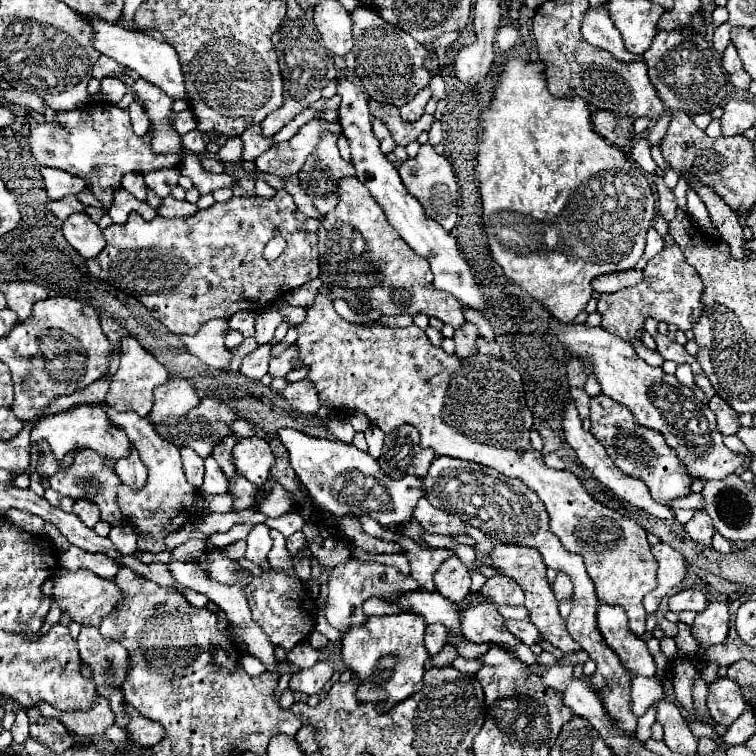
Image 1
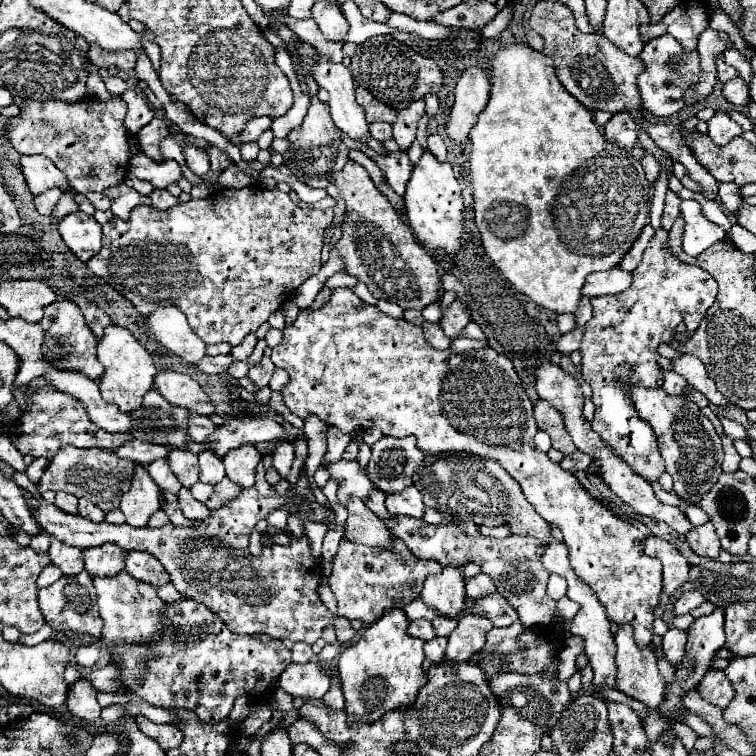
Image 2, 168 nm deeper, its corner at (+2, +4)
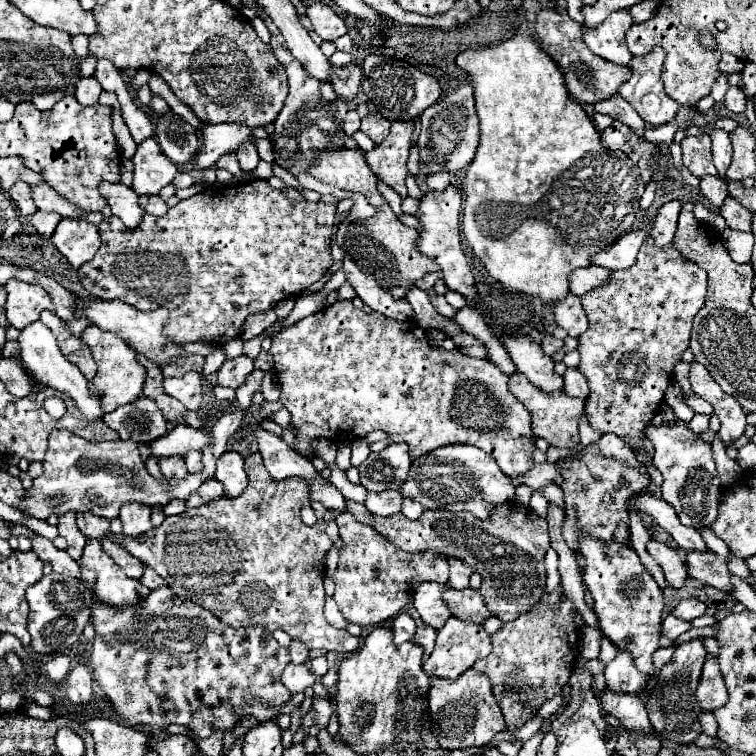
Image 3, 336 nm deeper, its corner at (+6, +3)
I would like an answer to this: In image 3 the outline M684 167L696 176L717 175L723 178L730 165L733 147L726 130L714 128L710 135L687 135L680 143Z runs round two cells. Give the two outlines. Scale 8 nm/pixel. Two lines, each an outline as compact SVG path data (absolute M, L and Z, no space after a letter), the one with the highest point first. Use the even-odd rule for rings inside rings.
M714 128L709 136L711 139L711 158L713 158L718 178L723 178L733 153L730 134L726 130Z
M708 134L687 135L680 143L684 167L696 176L717 175L711 158L711 139Z

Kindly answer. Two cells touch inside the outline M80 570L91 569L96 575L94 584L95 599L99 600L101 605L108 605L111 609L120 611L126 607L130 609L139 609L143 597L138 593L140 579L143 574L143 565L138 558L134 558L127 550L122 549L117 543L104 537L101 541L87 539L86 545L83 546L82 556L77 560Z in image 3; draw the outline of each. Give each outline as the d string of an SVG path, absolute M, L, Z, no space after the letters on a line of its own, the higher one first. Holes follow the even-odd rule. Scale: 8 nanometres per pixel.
M106 537L101 540L101 547L103 553L107 554L107 557L112 558L113 562L118 564L128 576L134 579L141 578L143 565L138 558L134 558L127 550L122 549L122 546L110 541Z
M87 539L82 556L77 560L80 570L91 569L96 575L94 584L95 599L101 605L120 611L126 607L139 609L143 597L138 593L140 579L131 578L112 558L103 553L101 541Z

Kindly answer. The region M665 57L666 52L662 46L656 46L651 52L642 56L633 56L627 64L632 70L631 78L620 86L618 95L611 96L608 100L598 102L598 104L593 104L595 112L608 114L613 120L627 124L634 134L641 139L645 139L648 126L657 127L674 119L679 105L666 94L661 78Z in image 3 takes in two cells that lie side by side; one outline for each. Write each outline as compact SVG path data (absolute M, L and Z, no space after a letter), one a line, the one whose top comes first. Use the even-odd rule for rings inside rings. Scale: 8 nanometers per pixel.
M656 46L651 52L642 56L633 56L630 59L629 68L632 70L631 78L620 86L618 95L624 98L648 126L657 127L667 124L674 119L678 111L678 103L670 98L664 90L661 78L662 65L666 57L666 52L662 46Z
M620 95L611 96L608 100L593 105L595 112L608 114L613 120L619 120L627 124L638 138L645 139L645 132L648 129L647 123L640 118L638 112L632 108L631 104L621 98Z

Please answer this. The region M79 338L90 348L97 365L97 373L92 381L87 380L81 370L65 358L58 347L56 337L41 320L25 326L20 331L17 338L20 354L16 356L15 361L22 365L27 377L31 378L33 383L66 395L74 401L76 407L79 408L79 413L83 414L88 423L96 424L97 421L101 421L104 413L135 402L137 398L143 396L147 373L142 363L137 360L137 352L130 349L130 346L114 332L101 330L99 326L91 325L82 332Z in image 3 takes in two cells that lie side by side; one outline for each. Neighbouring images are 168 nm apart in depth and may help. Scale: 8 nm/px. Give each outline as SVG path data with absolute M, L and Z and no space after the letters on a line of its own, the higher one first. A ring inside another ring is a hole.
M41 320L33 322L29 326L25 326L20 331L17 342L20 348L20 354L16 356L15 361L22 365L27 377L31 378L33 383L49 387L60 394L66 395L71 401L74 401L76 407L79 408L79 413L83 414L88 423L96 424L101 421L102 415L105 413L102 410L100 400L97 398L89 386L89 380L84 377L81 370L75 364L70 363L61 353L60 347L56 341L56 337L48 326L45 326Z
M88 326L79 338L90 348L94 361L97 365L97 373L94 379L89 381L93 394L97 396L105 413L114 411L122 405L135 402L143 396L146 380L146 370L142 363L137 360L137 352L130 349L118 335L109 330L101 330L99 326Z

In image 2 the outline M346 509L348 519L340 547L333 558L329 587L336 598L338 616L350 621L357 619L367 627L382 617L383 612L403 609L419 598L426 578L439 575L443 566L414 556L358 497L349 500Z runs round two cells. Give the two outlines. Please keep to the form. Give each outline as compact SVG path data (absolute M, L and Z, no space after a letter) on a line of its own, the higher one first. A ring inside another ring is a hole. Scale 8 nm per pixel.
M358 497L349 500L346 504L348 519L343 532L347 541L353 541L374 548L391 548L393 538L385 523L374 514L365 502Z
M395 536L391 548L374 548L342 538L333 558L334 567L329 577L329 587L336 598L338 616L346 620L361 621L370 626L383 612L403 609L405 605L419 598L426 578L439 575L443 566L427 559L414 556L403 541Z

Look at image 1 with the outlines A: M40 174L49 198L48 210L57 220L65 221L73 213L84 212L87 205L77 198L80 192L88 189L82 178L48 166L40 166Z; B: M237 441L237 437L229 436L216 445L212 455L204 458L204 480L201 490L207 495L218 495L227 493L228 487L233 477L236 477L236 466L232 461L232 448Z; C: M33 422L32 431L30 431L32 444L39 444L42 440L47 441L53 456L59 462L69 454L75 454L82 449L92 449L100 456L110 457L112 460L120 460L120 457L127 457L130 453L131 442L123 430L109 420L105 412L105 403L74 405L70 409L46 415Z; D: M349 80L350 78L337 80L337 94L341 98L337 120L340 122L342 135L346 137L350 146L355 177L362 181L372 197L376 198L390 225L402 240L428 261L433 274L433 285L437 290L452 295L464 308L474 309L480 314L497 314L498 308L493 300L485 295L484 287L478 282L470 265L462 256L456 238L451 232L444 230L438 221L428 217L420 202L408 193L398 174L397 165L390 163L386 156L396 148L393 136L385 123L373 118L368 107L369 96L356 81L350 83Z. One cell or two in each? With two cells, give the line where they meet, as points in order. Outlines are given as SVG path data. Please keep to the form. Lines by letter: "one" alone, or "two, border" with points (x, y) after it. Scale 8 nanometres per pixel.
A: two, border (76, 196), (69, 194), (61, 198), (49, 200)
B: two, border (210, 456), (217, 463), (229, 482)
C: one
D: two, border (373, 118), (371, 120), (372, 134), (379, 148), (385, 154)

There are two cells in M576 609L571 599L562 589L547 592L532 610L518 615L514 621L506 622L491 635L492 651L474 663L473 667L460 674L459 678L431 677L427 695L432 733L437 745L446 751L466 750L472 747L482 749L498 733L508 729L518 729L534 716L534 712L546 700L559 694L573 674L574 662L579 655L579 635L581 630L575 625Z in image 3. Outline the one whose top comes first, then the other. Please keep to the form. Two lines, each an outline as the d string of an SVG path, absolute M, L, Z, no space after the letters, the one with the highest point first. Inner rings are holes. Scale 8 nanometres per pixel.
M562 589L547 592L532 610L506 622L491 635L492 651L474 663L474 670L490 678L492 693L508 729L518 729L546 700L559 694L573 674L579 655L581 630L575 625L576 609Z
M470 667L455 679L431 677L427 705L432 733L436 737L438 747L446 751L466 750L472 747L482 749L507 728L500 705L492 693L490 678L474 670L474 667Z

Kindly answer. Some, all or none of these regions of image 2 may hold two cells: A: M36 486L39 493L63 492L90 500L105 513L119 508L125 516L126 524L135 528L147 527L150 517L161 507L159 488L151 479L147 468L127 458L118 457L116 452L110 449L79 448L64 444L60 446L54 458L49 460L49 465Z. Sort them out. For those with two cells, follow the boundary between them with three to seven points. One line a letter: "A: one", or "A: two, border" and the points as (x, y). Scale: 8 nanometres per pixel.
A: two, border (137, 464), (134, 467), (134, 476), (130, 488), (119, 499), (119, 507)

